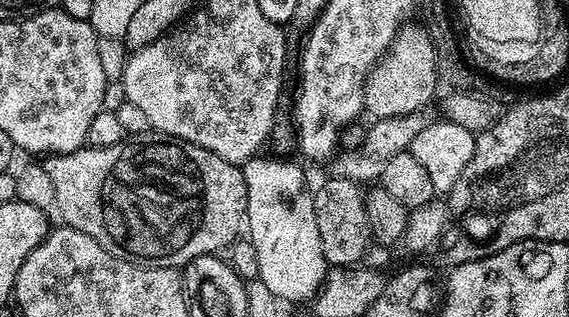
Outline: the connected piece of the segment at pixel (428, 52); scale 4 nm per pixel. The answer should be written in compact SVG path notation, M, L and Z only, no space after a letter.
M412 24L402 27L388 52L369 71L365 80L364 111L370 112L370 117L382 120L406 116L434 103L433 95L436 94L437 88L439 89L435 50L429 40L428 31Z

